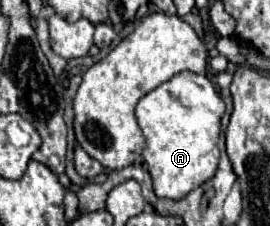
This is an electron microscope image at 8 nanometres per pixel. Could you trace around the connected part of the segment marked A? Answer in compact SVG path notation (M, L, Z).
M180 72L168 82L140 98L136 118L146 136L142 158L154 182L154 190L162 198L180 200L200 184L214 178L218 168L218 138L224 102L214 84L204 74Z

